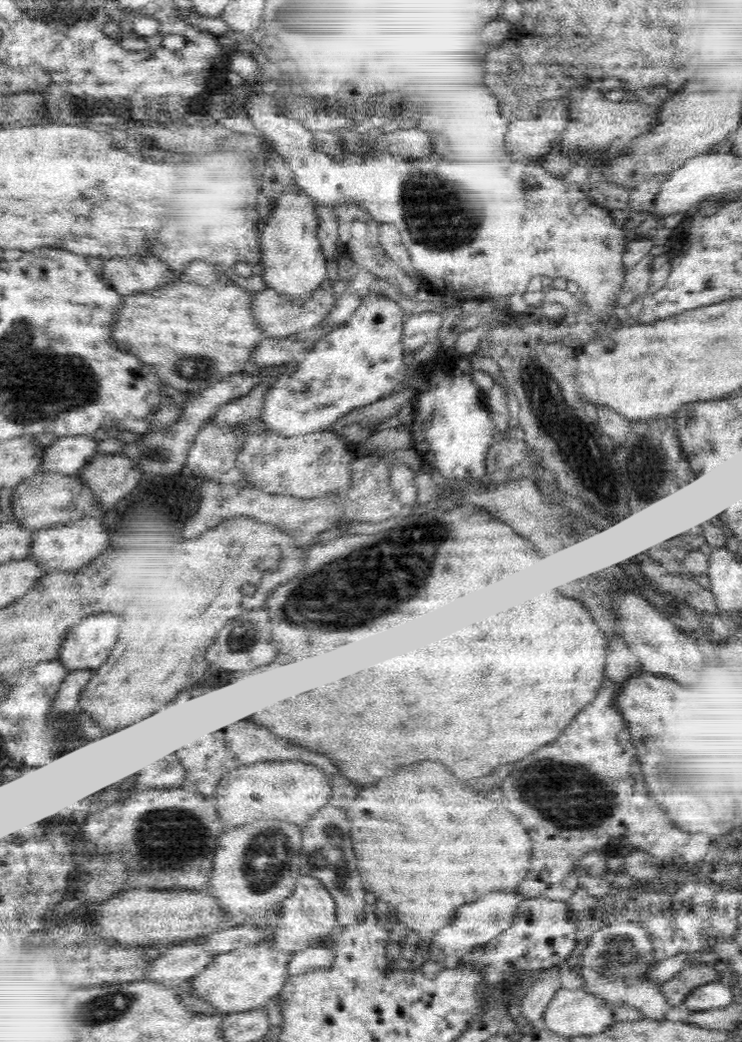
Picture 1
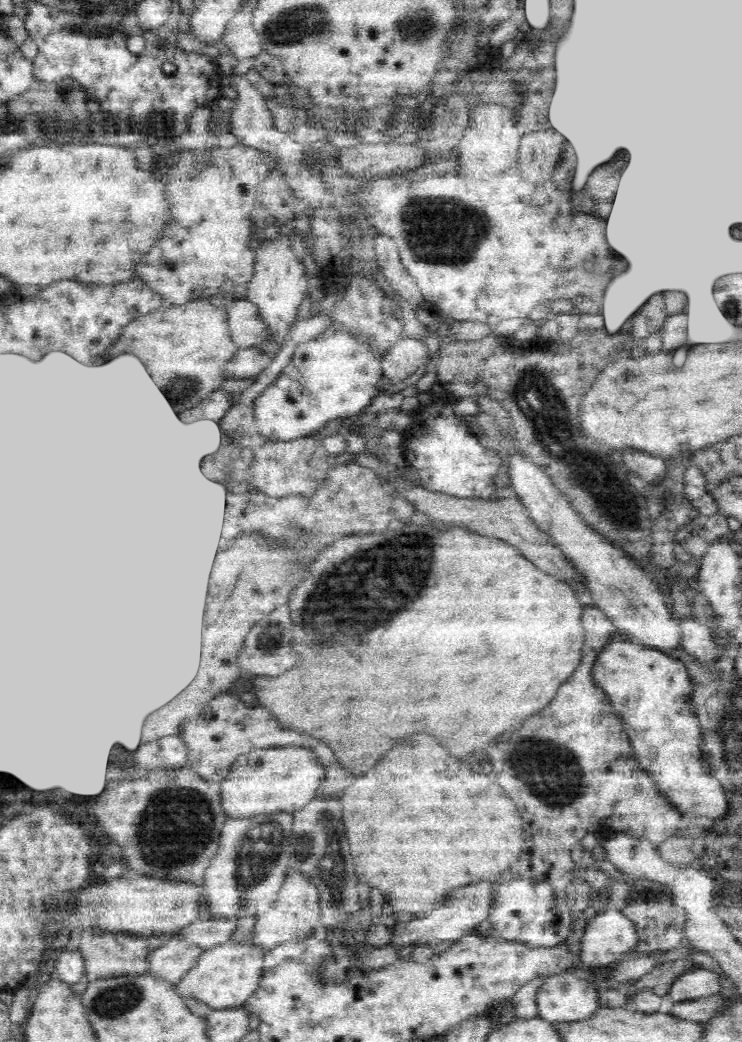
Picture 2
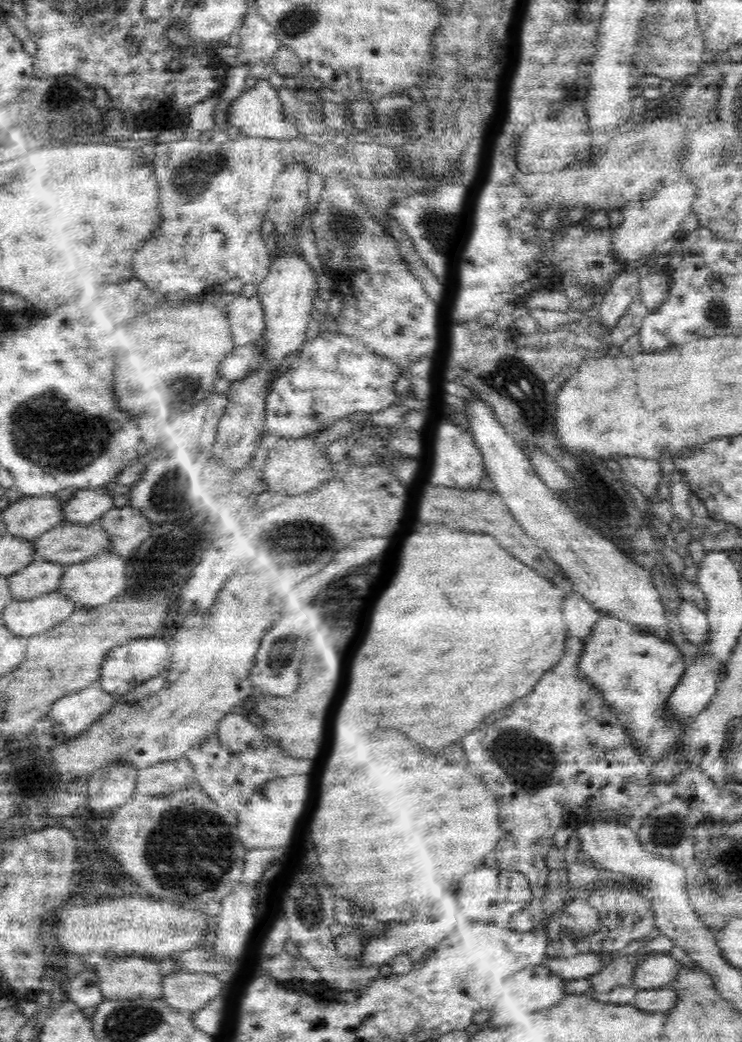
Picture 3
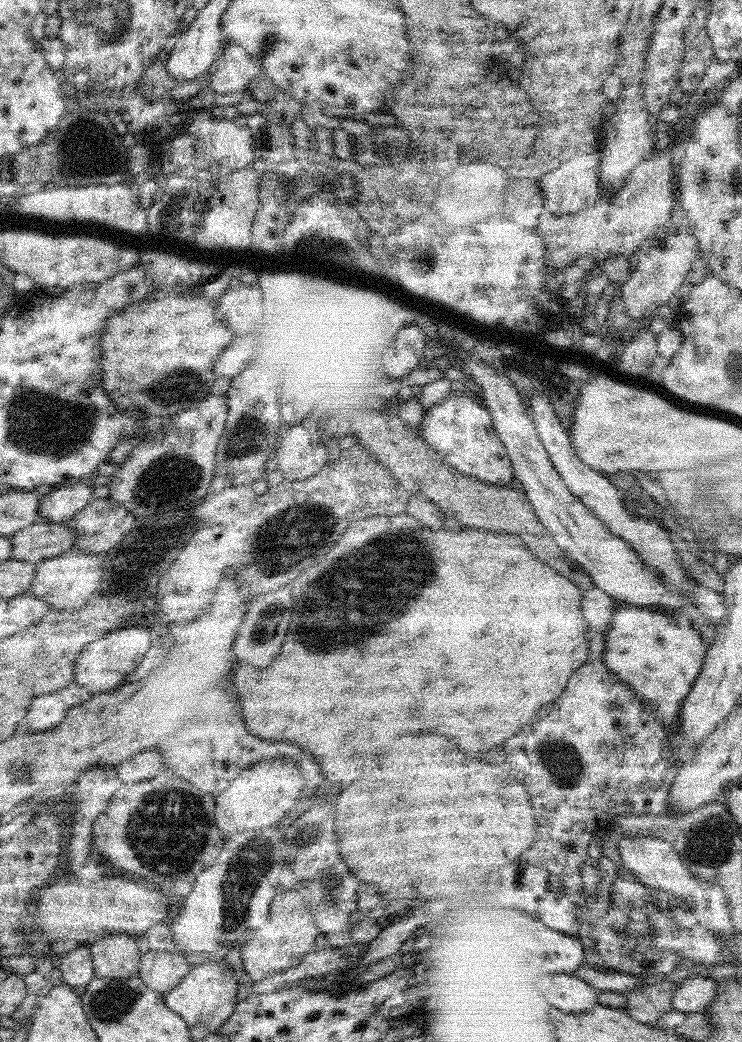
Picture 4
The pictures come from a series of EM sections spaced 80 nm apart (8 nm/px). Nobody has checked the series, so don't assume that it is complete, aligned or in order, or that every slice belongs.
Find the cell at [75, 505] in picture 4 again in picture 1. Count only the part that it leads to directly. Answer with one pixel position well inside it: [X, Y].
[72, 455]

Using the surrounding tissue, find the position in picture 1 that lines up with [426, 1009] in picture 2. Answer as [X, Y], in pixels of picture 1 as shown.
[431, 1027]

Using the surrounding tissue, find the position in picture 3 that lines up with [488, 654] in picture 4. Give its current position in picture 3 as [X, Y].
[445, 651]

